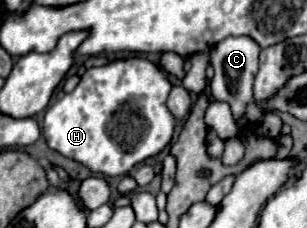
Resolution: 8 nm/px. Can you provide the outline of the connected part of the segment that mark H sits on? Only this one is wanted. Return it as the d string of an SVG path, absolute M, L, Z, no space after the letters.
M125 58L115 60L109 66L89 68L73 92L65 94L61 100L47 108L43 118L43 136L47 146L65 158L81 162L93 172L107 176L127 174L135 164L159 154L171 142L175 118L165 106L169 90L171 84L165 72L145 58Z

